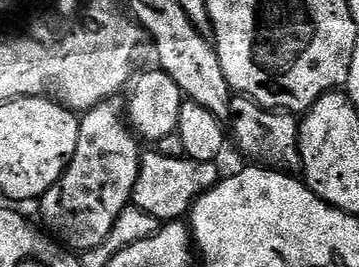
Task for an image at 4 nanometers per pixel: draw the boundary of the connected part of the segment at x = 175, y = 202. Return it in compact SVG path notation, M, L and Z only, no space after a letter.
M156 150L143 151L140 168L136 174L133 207L144 210L144 214L152 214L152 218L160 222L181 221L195 202L218 183L218 167L217 163L196 162L186 156L164 158L164 154Z

